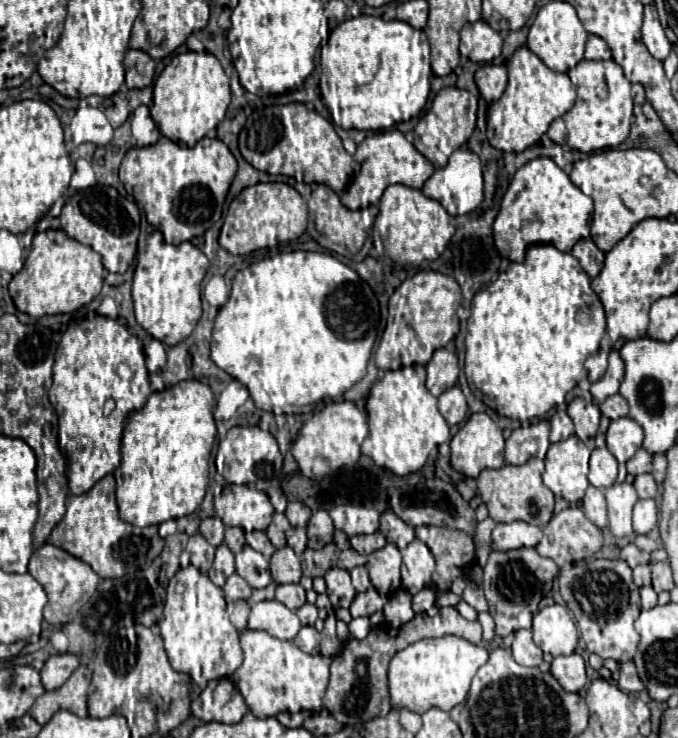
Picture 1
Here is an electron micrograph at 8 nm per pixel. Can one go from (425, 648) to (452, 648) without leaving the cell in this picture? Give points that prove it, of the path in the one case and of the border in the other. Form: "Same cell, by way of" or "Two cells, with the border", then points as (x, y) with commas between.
Same cell, by way of (438, 653)

